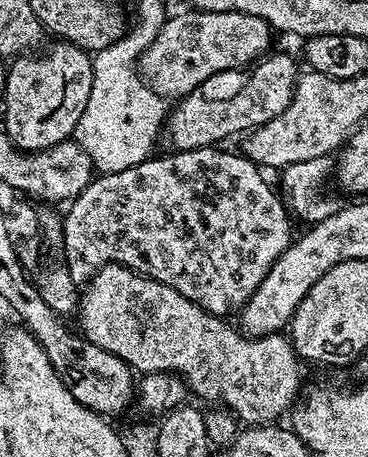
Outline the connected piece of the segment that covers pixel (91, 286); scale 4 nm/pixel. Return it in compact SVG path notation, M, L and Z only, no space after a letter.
M110 263L108 267L103 267L85 284L79 297L78 319L78 330L93 345L113 353L136 372L169 371L180 376L192 396L200 395L208 399L208 404L226 408L240 424L274 424L278 415L286 416L290 412L301 394L301 360L286 334L248 338L238 326L230 327L226 318L209 313L201 305L189 301L189 297L177 293L177 289L139 275L120 263Z

